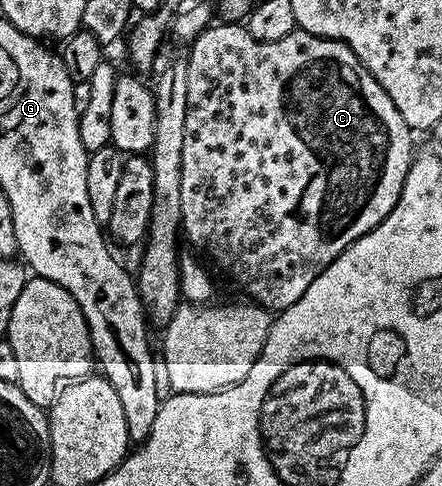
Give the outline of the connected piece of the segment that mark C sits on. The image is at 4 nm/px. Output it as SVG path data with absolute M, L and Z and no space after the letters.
M212 24L207 29L202 30L190 43L191 50L185 55L187 64L187 107L185 108L185 144L181 144L181 234L184 239L187 238L200 250L198 253L204 259L212 258L215 266L223 274L228 274L245 293L248 294L252 303L258 304L268 312L282 312L293 304L297 304L297 300L301 300L301 296L305 296L305 288L309 288L309 284L313 284L313 280L317 280L317 276L321 276L321 272L325 272L325 268L329 268L329 264L333 264L333 260L337 260L337 256L341 256L341 252L345 252L345 248L349 248L361 236L365 236L373 228L377 228L377 224L381 224L391 213L397 204L397 200L403 191L405 184L405 176L411 167L411 159L413 157L413 149L411 150L411 137L413 131L411 127L405 124L405 120L401 116L401 112L397 112L397 108L393 104L393 100L389 100L389 96L385 92L385 88L381 88L381 84L377 84L377 80L371 73L361 64L361 60L357 60L357 56L351 51L344 42L335 42L331 38L322 38L316 34L310 34L301 29L295 29L289 36L285 36L285 40L273 40L272 42L262 42L261 40L253 40L253 36L246 28L239 24Z

